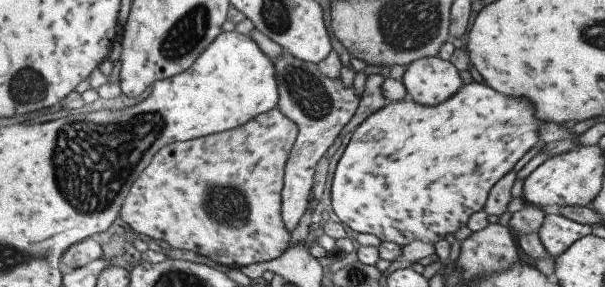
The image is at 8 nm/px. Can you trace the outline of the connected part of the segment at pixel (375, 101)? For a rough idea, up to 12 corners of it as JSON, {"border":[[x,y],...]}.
{"border":[[369,74],[359,98],[359,107],[340,135],[357,126],[389,103],[381,95],[384,78]]}

